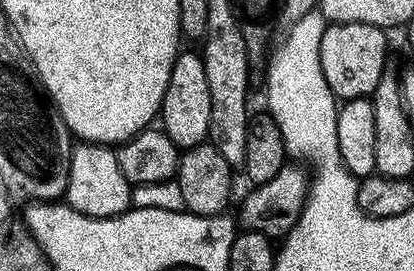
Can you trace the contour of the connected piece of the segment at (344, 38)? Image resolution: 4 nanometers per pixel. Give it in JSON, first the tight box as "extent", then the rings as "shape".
{"extent":[321,22,388,99],"shape":[[[341,22],[326,27],[321,36],[321,72],[325,72],[325,84],[336,96],[336,99],[366,98],[374,95],[381,76],[388,69],[387,66],[387,38],[382,29],[370,26],[364,22]]]}

